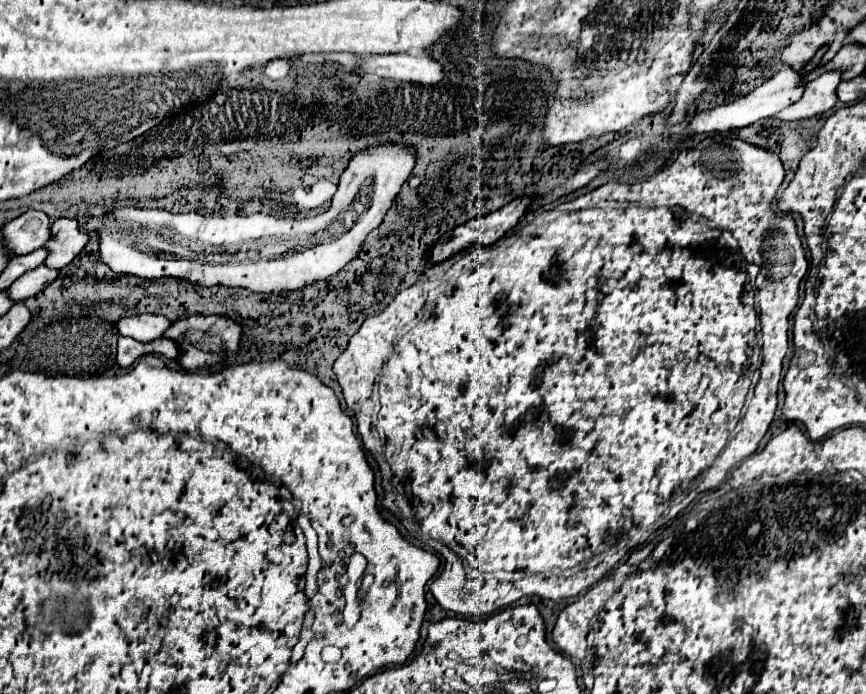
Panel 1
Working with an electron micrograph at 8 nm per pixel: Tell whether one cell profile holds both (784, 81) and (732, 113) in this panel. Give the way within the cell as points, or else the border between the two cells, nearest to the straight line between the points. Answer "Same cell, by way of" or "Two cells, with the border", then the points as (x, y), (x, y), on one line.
Same cell, by way of (759, 98)

